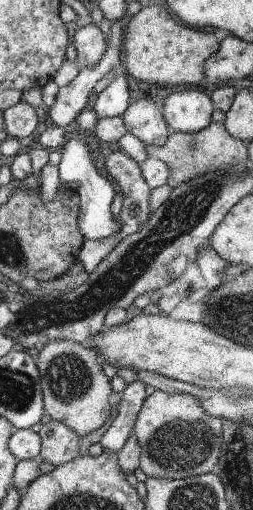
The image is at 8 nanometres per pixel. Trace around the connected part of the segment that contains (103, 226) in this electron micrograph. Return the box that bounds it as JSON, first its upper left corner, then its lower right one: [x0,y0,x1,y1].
[58,133,120,241]

